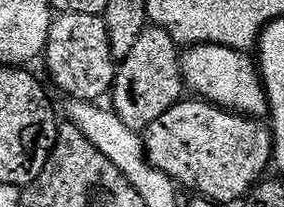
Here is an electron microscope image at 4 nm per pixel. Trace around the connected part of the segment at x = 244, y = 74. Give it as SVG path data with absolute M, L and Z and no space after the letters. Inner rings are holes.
M207 44L189 47L181 55L180 61L183 83L189 89L191 86L201 101L255 120L261 119L267 113L266 89L262 86L255 59L249 53L227 46Z

